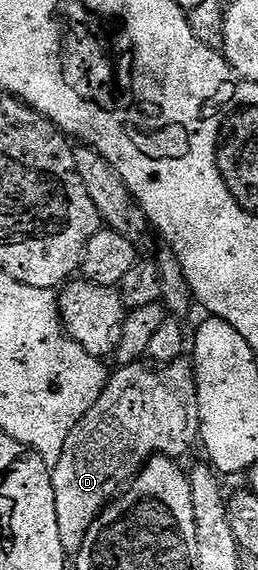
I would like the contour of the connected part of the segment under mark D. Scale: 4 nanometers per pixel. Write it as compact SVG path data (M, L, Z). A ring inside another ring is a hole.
M179 358L170 364L150 370L144 362L134 360L107 377L100 398L91 410L80 418L64 444L60 461L51 469L53 493L56 494L56 518L59 523L60 542L68 554L76 554L82 548L84 538L92 522L99 516L128 483L141 472L143 465L156 455L182 458L199 441L200 406L193 363Z

